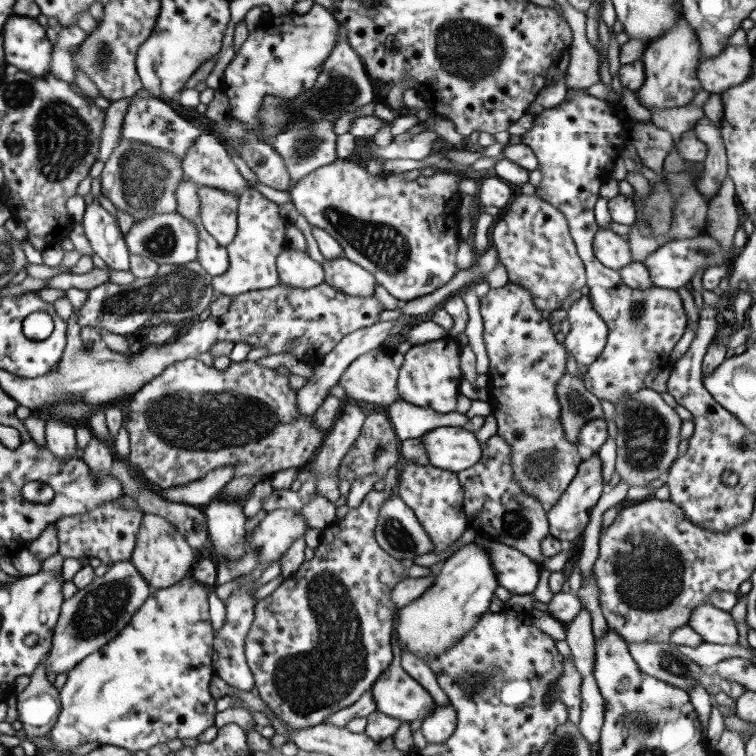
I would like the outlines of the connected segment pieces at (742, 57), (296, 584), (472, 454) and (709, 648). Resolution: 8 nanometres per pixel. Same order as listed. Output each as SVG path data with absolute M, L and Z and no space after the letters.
M729 45L716 57L700 60L697 77L703 90L711 94L722 94L738 86L753 73L752 49L750 46Z
M392 466L392 469L383 478L385 487L378 492L371 489L362 503L357 508L350 508L349 513L335 520L330 526L322 530L320 544L314 549L314 557L305 560L291 577L283 580L281 584L270 595L258 600L254 607L254 622L248 631L245 640L245 657L248 667L252 671L255 680L255 687L265 702L267 707L276 717L285 722L290 729L305 729L319 725L323 720L338 710L354 704L366 691L371 690L371 686L390 667L392 662L392 622L394 622L395 612L398 611L391 597L392 589L403 579L406 569L400 559L390 556L385 550L380 548L374 538L376 521L382 505L396 493L397 483L400 477L400 468Z
M444 426L420 437L431 466L452 473L474 467L480 461L480 444L471 429Z
M703 642L696 648L677 645L677 649L686 654L688 660L693 661L707 671L713 671L718 662L728 657L742 657L750 659L753 657L751 651L738 644L710 644Z

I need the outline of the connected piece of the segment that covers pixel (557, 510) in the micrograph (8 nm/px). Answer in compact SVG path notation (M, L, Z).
M594 453L588 460L581 462L576 477L567 486L559 501L547 512L549 535L566 545L582 535L590 520L590 511L596 506L605 489L606 486L602 483L602 462L599 454Z

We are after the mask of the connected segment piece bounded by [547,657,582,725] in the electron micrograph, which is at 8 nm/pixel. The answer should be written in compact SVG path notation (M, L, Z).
M572 657L563 660L564 674L547 692L547 704L559 698L566 706L568 722L578 725L581 715L581 675Z

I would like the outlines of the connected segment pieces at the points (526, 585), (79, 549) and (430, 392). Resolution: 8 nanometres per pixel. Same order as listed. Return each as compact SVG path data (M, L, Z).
M477 538L474 544L487 550L498 584L512 594L532 594L538 584L540 564L519 550L492 540Z
M115 498L84 514L61 516L54 522L56 536L58 536L58 552L64 558L77 558L84 564L88 564L91 558L98 558L109 566L123 560L130 561L140 526L142 526L143 513L140 509L123 508L119 504L119 498Z
M452 336L413 345L406 352L399 370L396 388L400 399L410 402L412 406L428 408L443 414L456 411L456 398L463 378L460 368L461 349L462 346Z

